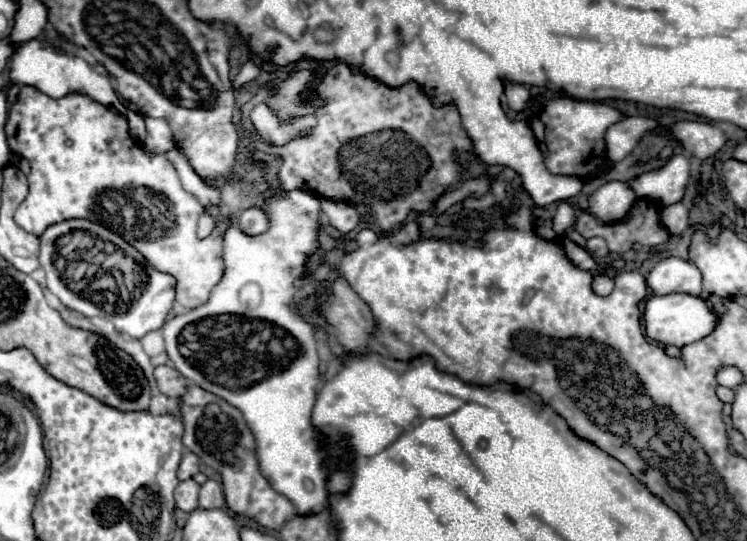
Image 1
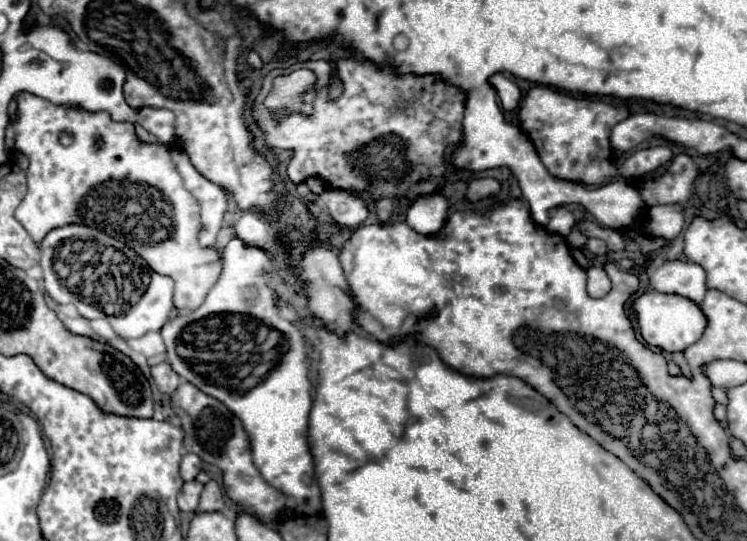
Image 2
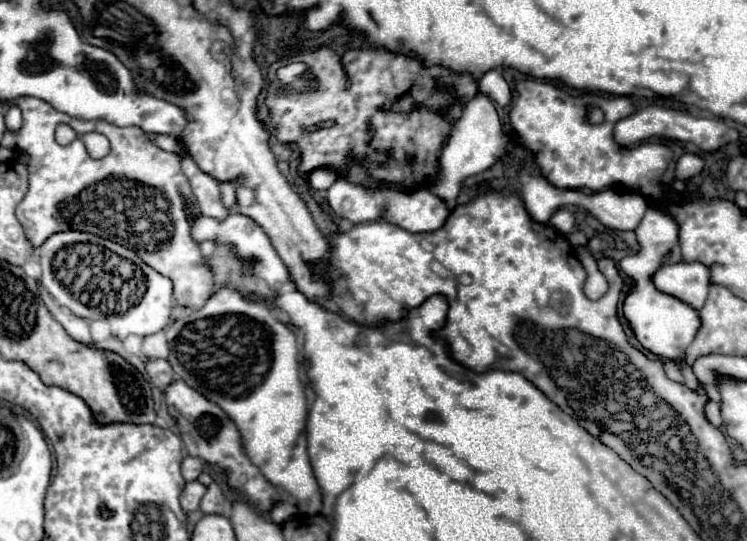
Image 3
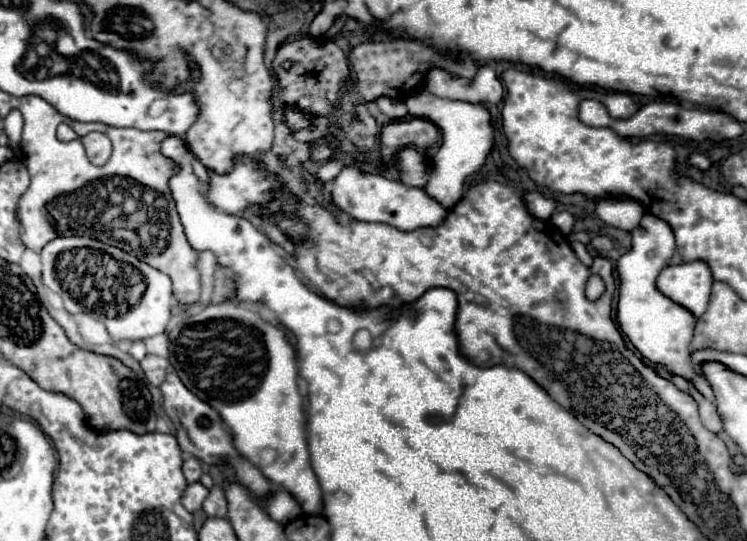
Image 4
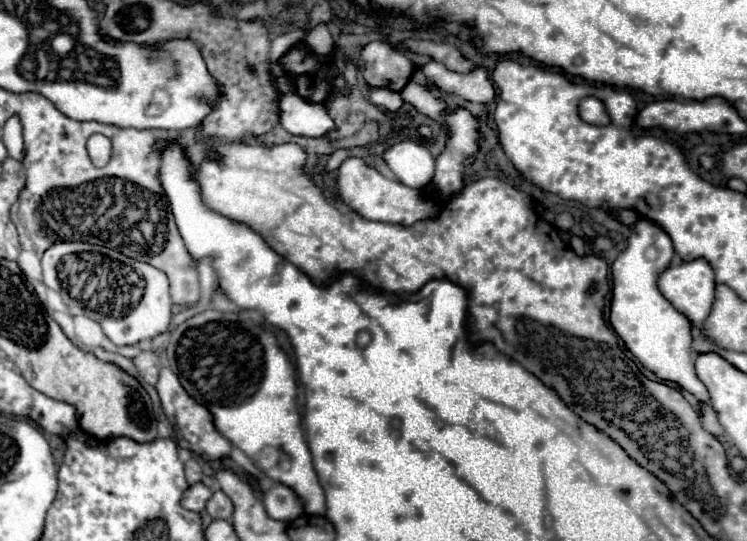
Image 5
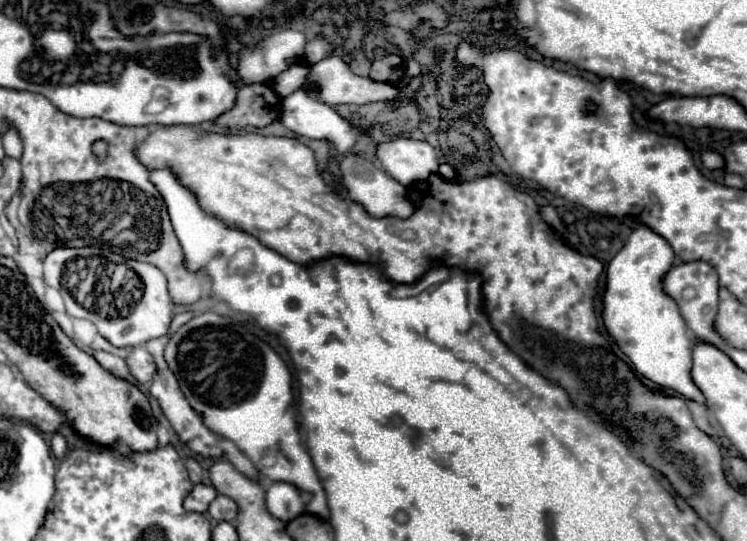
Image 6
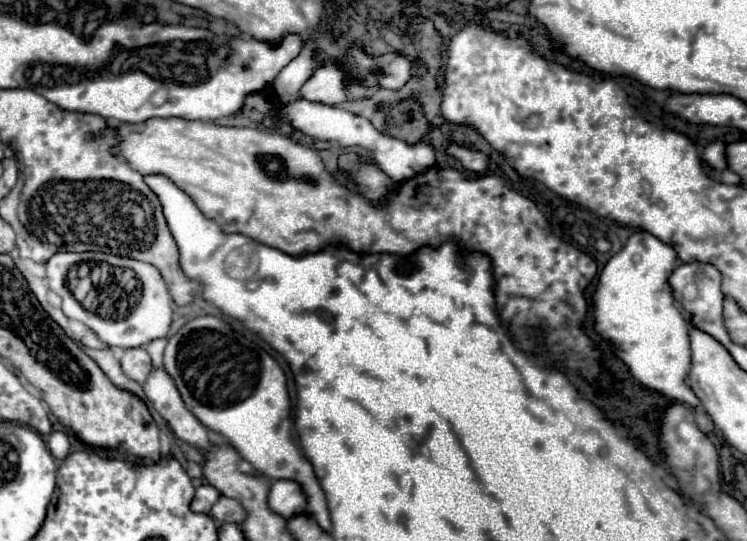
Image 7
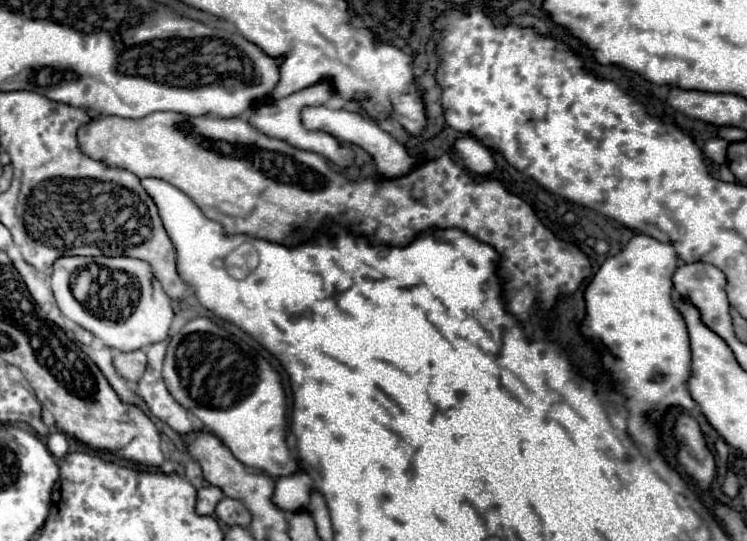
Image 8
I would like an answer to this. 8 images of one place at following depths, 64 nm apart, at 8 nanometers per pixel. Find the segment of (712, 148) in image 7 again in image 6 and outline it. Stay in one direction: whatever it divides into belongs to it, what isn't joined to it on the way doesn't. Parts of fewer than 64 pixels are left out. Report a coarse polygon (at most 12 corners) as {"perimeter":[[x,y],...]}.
{"perimeter":[[708,150],[702,154],[702,164],[710,170],[724,168],[724,158]]}

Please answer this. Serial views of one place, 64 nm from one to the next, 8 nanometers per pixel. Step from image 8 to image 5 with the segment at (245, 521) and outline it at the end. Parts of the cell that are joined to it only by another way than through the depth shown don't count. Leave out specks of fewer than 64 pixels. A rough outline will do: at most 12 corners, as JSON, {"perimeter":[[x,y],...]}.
{"perimeter":[[218,490],[208,500],[206,512],[214,520],[230,520],[234,504]]}

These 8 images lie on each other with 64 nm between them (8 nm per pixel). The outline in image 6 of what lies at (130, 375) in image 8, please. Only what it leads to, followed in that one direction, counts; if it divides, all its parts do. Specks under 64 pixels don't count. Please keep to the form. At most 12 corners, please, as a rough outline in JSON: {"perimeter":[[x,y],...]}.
{"perimeter":[[144,348],[128,350],[130,374],[140,382],[154,376],[154,358]]}

